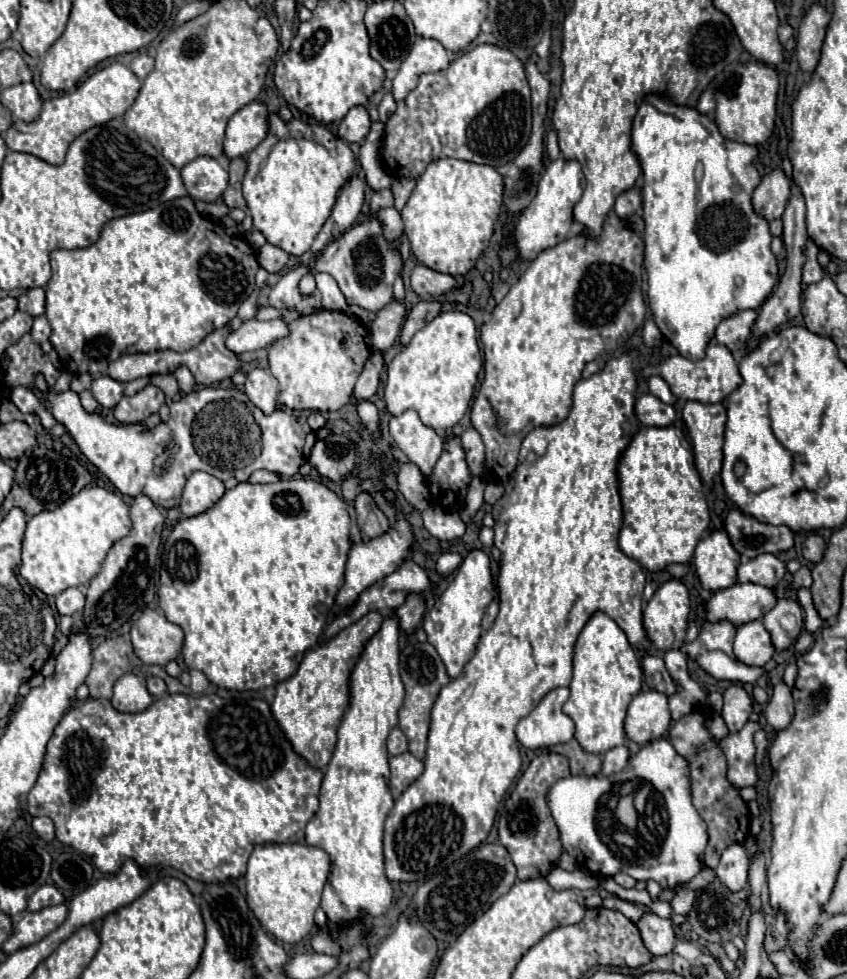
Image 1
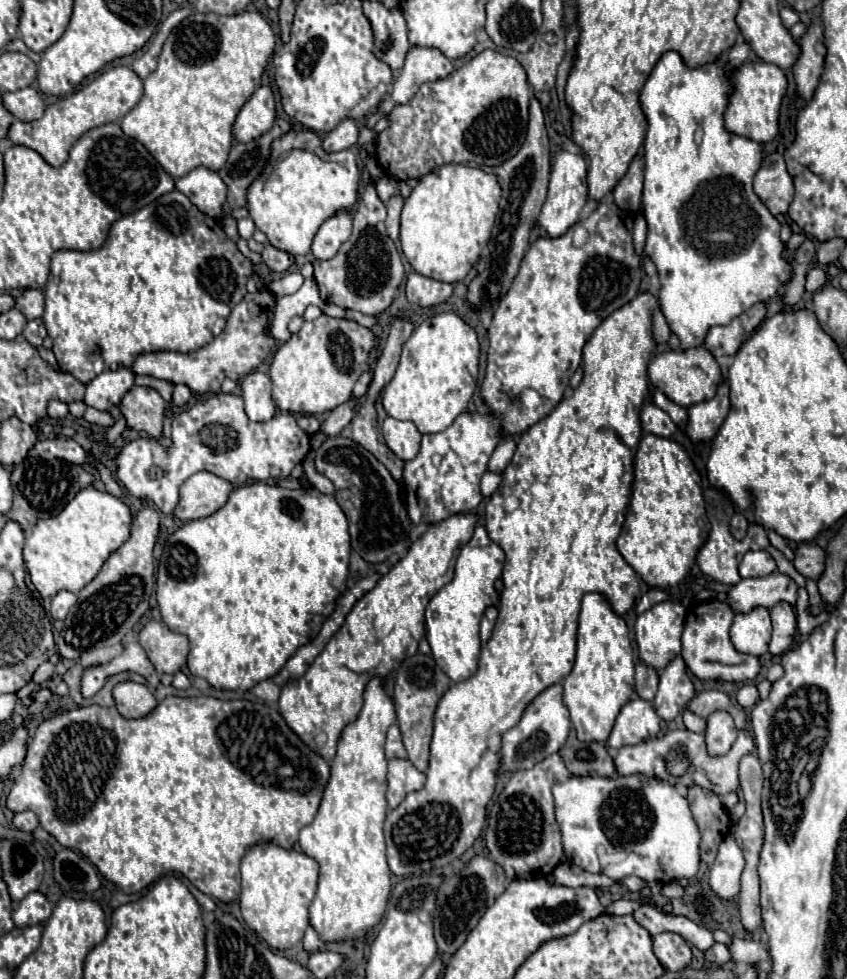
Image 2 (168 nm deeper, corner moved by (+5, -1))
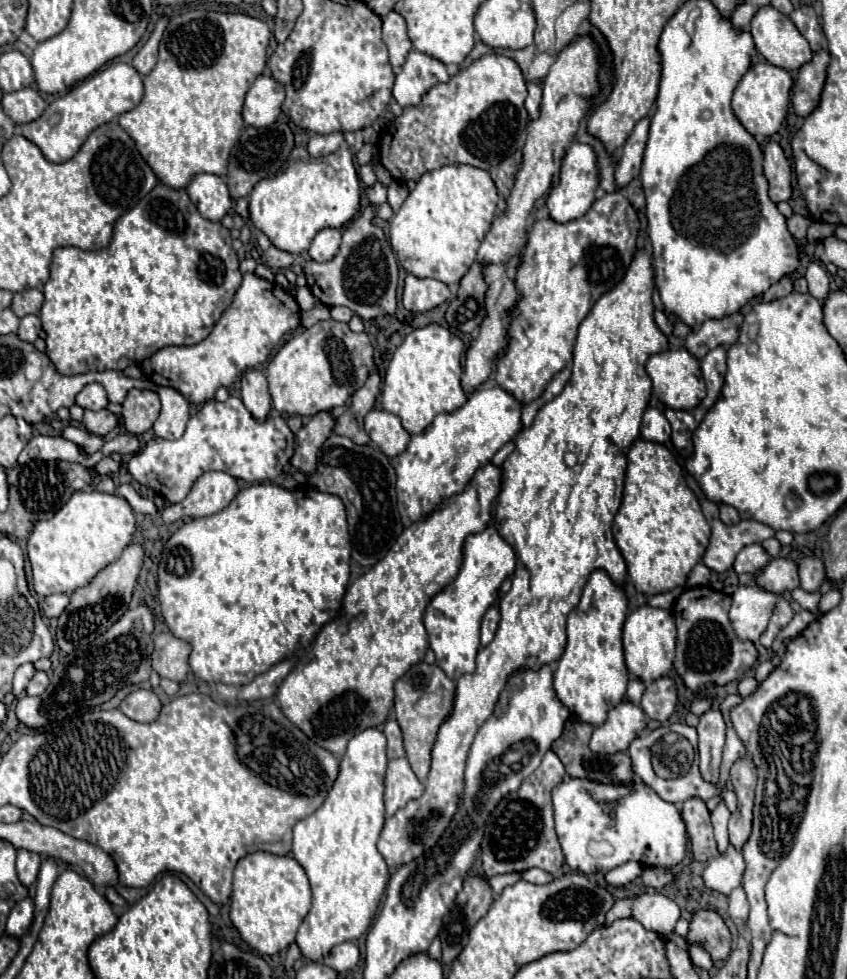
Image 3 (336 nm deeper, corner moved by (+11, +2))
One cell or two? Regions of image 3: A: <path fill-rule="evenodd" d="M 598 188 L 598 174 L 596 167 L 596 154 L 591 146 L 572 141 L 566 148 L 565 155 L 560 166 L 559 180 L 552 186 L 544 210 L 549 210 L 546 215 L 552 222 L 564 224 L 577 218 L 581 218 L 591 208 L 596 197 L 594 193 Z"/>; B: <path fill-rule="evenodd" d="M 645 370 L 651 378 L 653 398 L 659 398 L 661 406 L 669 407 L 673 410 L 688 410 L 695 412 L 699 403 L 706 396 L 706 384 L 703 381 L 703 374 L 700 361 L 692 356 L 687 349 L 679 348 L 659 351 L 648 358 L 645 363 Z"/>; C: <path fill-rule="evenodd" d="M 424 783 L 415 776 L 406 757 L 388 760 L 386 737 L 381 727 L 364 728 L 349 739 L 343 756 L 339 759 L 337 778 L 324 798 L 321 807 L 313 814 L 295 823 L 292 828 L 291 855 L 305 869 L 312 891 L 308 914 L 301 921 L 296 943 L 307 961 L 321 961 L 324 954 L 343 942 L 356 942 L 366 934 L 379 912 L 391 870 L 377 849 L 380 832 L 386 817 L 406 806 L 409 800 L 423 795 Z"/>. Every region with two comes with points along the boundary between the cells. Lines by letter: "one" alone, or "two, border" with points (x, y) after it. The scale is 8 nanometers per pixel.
A: one
B: one
C: two, border (388, 760), (383, 778), (382, 795), (386, 816)

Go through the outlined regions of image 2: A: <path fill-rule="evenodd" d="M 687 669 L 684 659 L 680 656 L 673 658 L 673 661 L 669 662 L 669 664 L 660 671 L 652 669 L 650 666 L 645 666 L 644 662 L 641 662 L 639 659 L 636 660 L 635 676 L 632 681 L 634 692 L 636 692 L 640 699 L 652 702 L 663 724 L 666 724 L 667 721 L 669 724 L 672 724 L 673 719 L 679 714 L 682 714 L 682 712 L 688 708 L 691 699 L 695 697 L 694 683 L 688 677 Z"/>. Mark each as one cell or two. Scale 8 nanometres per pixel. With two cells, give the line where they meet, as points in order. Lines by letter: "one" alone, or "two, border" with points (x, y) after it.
A: two, border (659, 671), (657, 674), (657, 690), (652, 701)

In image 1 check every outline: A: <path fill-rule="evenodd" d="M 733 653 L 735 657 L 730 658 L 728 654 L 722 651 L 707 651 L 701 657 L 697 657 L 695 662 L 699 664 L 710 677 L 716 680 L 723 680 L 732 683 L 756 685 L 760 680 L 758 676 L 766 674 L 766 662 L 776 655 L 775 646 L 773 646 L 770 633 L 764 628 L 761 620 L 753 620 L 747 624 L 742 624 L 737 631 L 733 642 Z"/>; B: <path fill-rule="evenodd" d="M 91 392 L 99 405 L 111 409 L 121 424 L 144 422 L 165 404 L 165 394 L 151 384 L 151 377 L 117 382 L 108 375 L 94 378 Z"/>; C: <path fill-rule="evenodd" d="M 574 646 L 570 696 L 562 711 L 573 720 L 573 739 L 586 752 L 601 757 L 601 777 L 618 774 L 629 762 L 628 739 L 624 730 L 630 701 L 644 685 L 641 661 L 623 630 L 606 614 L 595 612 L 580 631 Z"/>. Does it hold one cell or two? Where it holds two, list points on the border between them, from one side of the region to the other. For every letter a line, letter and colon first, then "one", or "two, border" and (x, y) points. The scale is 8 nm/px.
A: two, border (734, 658), (748, 665), (765, 668)
B: two, border (150, 384), (148, 383), (133, 395), (125, 395), (111, 409)
C: two, border (627, 744), (611, 747), (600, 756)

